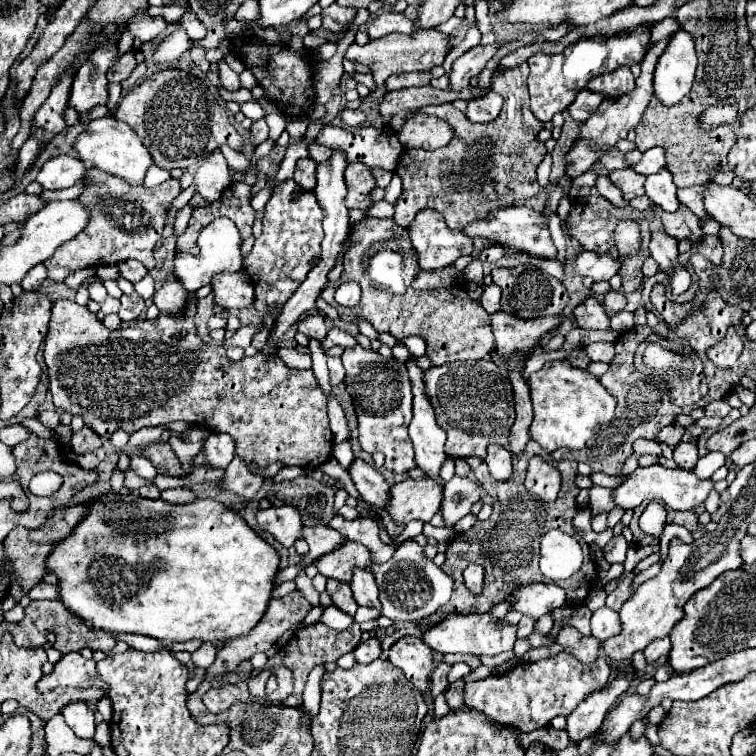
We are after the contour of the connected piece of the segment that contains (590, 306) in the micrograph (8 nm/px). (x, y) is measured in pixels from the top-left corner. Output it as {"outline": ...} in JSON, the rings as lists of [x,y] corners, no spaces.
{"outline":[[[589,297],[583,305],[579,305],[575,311],[575,319],[577,319],[577,325],[581,329],[599,329],[599,331],[607,331],[611,329],[609,325],[609,315],[605,311],[605,307],[595,299],[595,297]]]}

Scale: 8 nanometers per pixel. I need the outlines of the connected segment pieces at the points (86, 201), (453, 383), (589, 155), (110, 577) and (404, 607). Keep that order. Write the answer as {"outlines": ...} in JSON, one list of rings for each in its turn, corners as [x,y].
{"outlines":[[[[89,169],[83,183],[87,185],[87,189],[79,197],[79,201],[91,213],[91,221],[77,237],[63,243],[55,251],[55,255],[47,259],[47,263],[43,263],[47,267],[49,279],[65,281],[65,277],[77,269],[117,265],[127,259],[137,259],[151,271],[155,267],[153,247],[161,239],[171,201],[181,193],[179,181],[169,179],[153,189],[147,189],[143,185],[131,187],[111,173],[103,173],[101,169]]],[[[489,359],[455,361],[425,371],[425,383],[431,395],[431,405],[437,415],[437,423],[447,433],[445,443],[447,457],[483,459],[491,443],[509,449],[509,431],[515,421],[515,411],[513,411],[513,389],[505,369],[497,367]]],[[[667,39],[665,41],[659,41],[659,43],[653,43],[653,47],[647,51],[643,63],[641,63],[641,75],[639,79],[635,81],[635,89],[623,97],[617,97],[617,99],[605,99],[597,111],[583,123],[581,131],[579,131],[579,139],[571,145],[571,149],[567,151],[565,155],[565,175],[569,179],[575,179],[579,175],[583,175],[587,169],[591,169],[591,165],[601,159],[601,155],[605,151],[609,151],[611,147],[617,145],[619,139],[625,139],[627,133],[637,127],[637,123],[641,121],[641,115],[643,111],[647,109],[651,97],[653,97],[653,71],[655,71],[655,65],[657,65],[657,59],[659,55],[663,53],[663,49],[667,47]]],[[[137,497],[135,503],[119,503],[119,501],[91,503],[85,519],[71,531],[71,535],[67,539],[57,543],[51,557],[47,559],[49,573],[55,573],[59,577],[61,603],[71,613],[85,619],[91,627],[103,629],[111,635],[139,633],[139,635],[149,635],[149,637],[155,637],[155,639],[161,639],[167,643],[191,641],[191,639],[223,643],[223,641],[247,635],[261,621],[263,613],[267,611],[267,605],[269,605],[271,595],[275,591],[275,575],[279,571],[279,563],[281,563],[281,555],[257,531],[253,531],[237,511],[225,507],[221,501],[197,499],[197,501],[187,503],[187,505],[171,505],[171,503],[163,503],[161,499],[153,501],[153,499],[143,499],[143,497]]],[[[411,539],[403,541],[393,559],[379,565],[375,571],[375,579],[379,585],[379,599],[381,599],[381,611],[377,609],[359,609],[355,613],[355,621],[363,623],[369,619],[377,619],[379,613],[389,617],[391,621],[413,621],[419,623],[425,617],[433,615],[439,607],[443,607],[453,591],[453,579],[449,575],[445,575],[431,559],[425,557],[423,547],[419,547],[417,543],[413,543]]]]}

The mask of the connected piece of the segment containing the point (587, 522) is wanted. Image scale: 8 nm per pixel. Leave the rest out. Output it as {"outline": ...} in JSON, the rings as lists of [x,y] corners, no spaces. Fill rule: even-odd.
{"outline":[[[579,509],[575,513],[575,517],[573,517],[573,525],[579,527],[579,529],[589,531],[591,529],[591,513],[589,513],[589,509]]]}

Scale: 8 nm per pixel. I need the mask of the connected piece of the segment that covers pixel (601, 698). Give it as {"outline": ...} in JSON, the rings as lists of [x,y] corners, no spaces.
{"outline":[[[619,673],[613,681],[609,681],[603,689],[591,693],[587,701],[579,703],[579,707],[567,717],[567,731],[571,741],[579,743],[581,739],[593,735],[609,713],[609,709],[617,703],[617,699],[631,687],[631,681],[625,673]]]}

